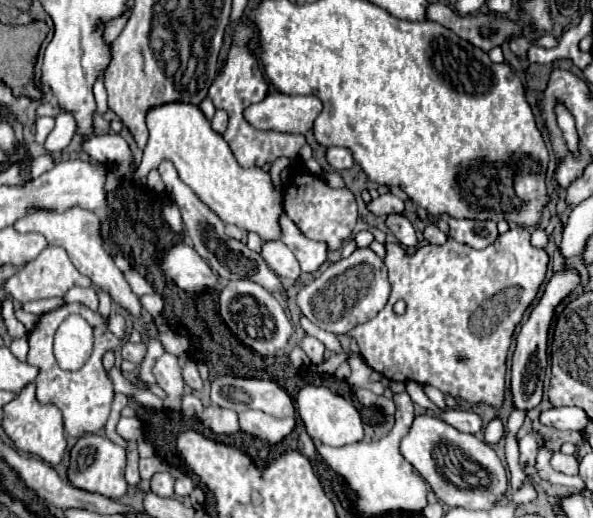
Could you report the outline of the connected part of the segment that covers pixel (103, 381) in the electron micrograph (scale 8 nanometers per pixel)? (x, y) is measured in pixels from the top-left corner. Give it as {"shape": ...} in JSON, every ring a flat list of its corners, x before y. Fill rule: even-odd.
{"shape":[[64,303,44,315,40,315,36,327,28,333,28,343,30,343,30,351,28,351,28,363,40,369,40,375,36,377,36,397,40,403,44,405,54,405,62,411,64,417,64,429,70,437,82,437,88,433,98,433,100,429,104,429,108,413,110,413,110,405,112,405,112,397,114,397,114,389,112,389,112,381,108,379,108,373,102,367,102,355,108,349,116,349,120,345,120,341,106,329,102,317,94,311,90,311,86,305,82,303],[70,313,78,313,82,315,94,329,94,353,92,357,86,361,86,365,80,371,64,371,58,367,54,353,52,353,52,339,54,333,58,329,58,325,62,323,64,317,68,317]]}

